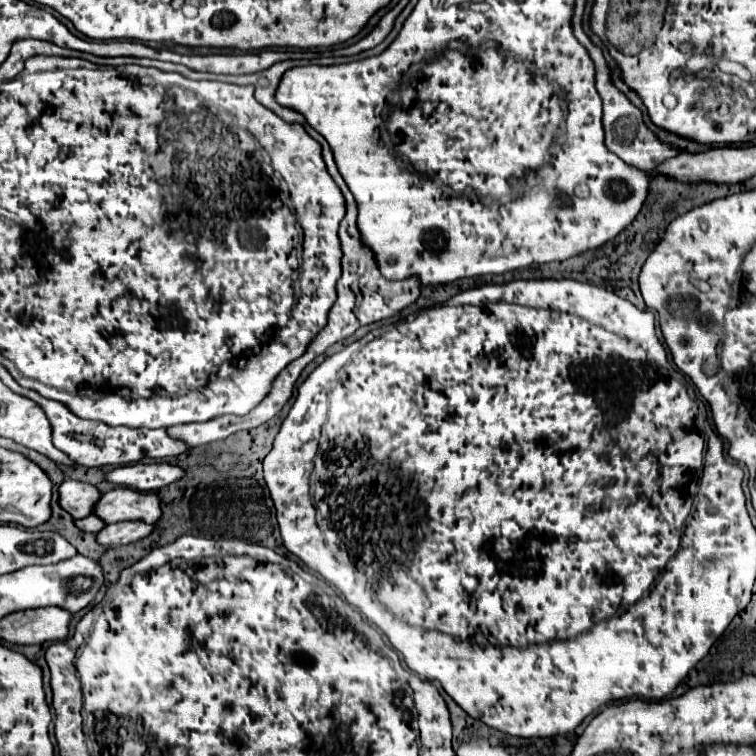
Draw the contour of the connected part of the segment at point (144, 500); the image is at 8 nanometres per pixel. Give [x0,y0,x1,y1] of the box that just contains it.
[95,487,161,523]

